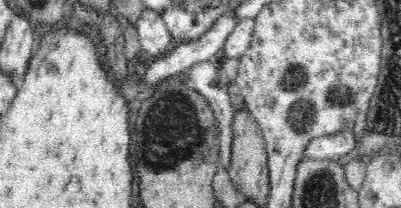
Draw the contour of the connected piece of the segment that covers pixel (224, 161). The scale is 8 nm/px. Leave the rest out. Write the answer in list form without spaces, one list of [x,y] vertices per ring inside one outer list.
[[[209,60],[194,65],[187,73],[190,84],[186,86],[198,92],[208,102],[216,118],[220,139],[218,165],[228,170],[232,160],[234,116],[236,116],[236,109],[230,103],[228,90],[218,81],[216,67]]]

